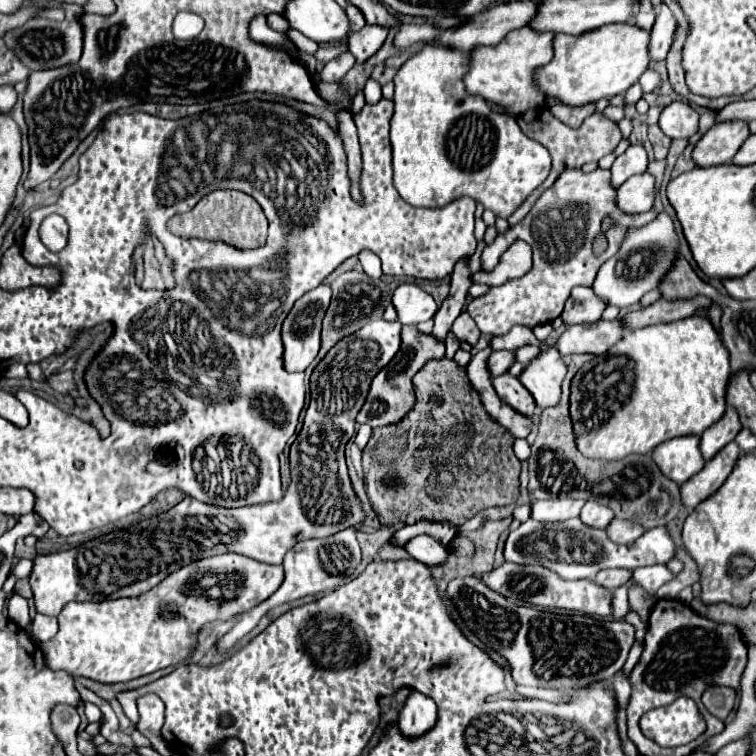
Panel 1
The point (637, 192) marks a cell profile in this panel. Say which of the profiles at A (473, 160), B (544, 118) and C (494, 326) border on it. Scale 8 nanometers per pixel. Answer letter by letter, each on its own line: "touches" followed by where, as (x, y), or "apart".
A: apart
B: apart
C: touches (623, 211)

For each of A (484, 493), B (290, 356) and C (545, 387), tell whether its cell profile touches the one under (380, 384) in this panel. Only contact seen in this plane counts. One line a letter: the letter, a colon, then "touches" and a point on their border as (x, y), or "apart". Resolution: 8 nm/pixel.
A: touches (414, 391)
B: apart
C: apart

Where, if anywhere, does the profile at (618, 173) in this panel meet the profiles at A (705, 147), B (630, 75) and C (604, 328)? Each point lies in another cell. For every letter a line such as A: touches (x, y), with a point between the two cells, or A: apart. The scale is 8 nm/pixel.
A: apart
B: apart
C: apart

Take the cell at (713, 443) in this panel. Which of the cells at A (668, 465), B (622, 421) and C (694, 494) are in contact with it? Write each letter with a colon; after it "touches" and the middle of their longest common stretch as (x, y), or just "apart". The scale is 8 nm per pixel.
A: touches (700, 450)
B: touches (715, 421)
C: touches (720, 450)

